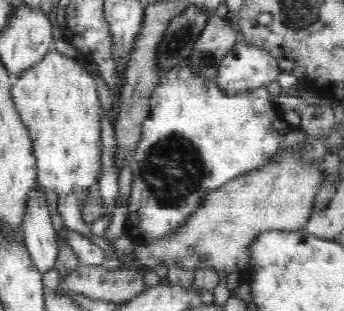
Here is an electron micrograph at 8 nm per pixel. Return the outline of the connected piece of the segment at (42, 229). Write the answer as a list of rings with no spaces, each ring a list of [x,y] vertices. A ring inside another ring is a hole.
[[[38,185],[29,193],[21,227],[22,241],[42,276],[49,269],[55,268],[58,257],[58,245],[45,192],[46,190]]]

